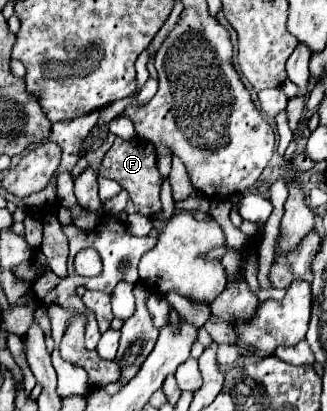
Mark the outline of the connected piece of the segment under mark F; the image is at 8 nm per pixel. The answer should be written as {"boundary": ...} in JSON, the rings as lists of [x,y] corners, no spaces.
{"boundary":[[[116,138],[112,148],[106,152],[98,174],[104,178],[110,178],[110,180],[116,180],[130,194],[130,200],[134,202],[134,206],[140,214],[154,218],[160,212],[162,178],[156,168],[156,150],[154,150],[152,142],[146,142],[144,138],[132,138],[126,142],[122,138]]]}

